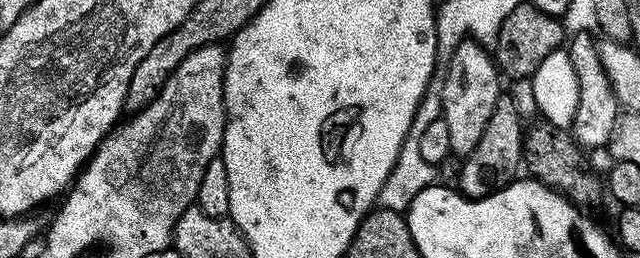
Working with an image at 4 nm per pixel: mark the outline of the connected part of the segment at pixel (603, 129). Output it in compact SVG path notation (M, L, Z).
M579 31L572 39L570 36L565 47L569 61L573 61L573 73L577 73L577 113L573 117L569 130L580 148L601 147L603 149L608 146L611 136L615 133L616 124L621 118L621 108L609 85L605 65L601 65L599 43L596 36L592 35L587 31Z

